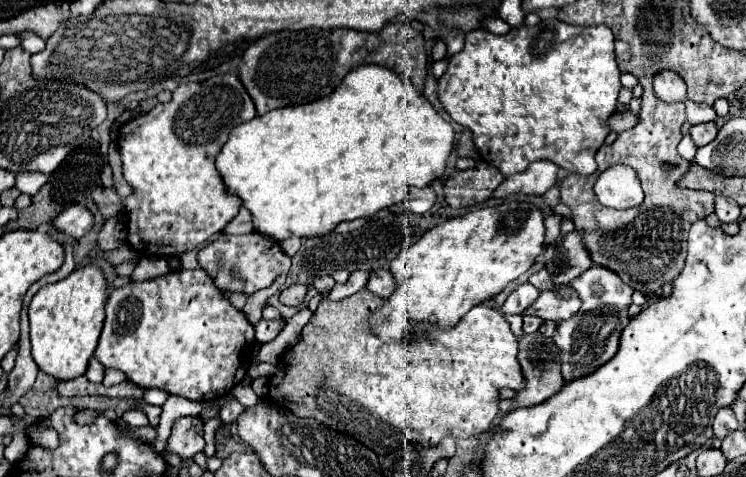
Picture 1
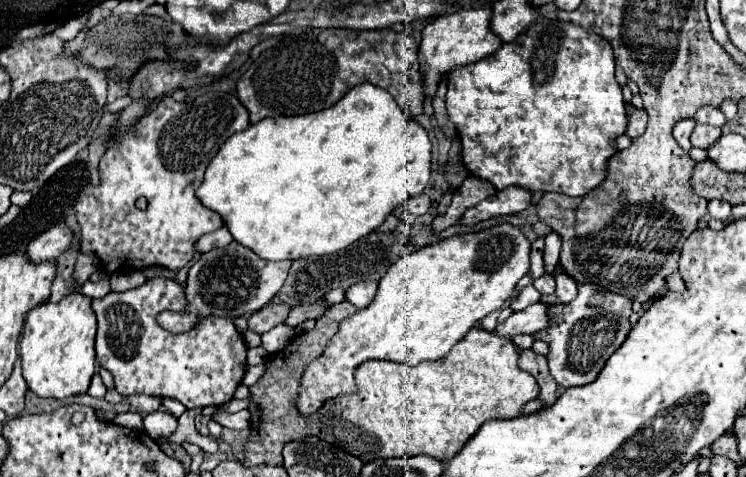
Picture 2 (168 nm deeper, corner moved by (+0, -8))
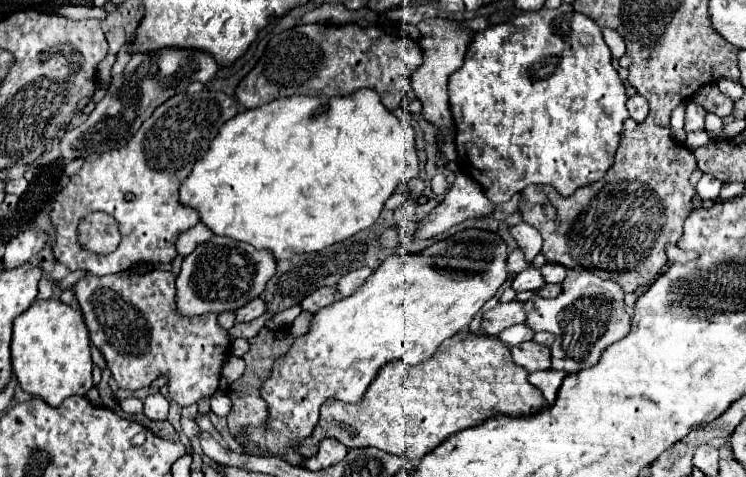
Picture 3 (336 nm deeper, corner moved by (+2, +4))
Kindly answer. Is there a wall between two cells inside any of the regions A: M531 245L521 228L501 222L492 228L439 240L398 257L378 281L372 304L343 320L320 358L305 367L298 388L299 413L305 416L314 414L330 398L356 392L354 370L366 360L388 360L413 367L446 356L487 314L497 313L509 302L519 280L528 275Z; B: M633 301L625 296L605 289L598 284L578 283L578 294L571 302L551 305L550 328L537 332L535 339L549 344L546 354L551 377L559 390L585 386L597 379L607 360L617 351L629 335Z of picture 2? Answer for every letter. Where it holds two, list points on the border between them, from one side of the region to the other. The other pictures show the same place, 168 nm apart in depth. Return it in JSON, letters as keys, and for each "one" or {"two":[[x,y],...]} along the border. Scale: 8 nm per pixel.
{"A":"one","B":"one"}

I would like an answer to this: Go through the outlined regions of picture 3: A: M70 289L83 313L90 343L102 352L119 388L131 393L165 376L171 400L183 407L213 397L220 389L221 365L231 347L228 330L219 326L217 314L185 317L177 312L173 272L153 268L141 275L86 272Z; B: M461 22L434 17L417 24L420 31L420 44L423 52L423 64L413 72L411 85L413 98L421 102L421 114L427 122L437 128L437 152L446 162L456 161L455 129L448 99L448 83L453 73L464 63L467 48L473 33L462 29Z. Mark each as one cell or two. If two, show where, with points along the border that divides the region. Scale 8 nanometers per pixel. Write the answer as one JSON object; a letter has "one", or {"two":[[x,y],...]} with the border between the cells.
{"A":"one","B":"one"}

